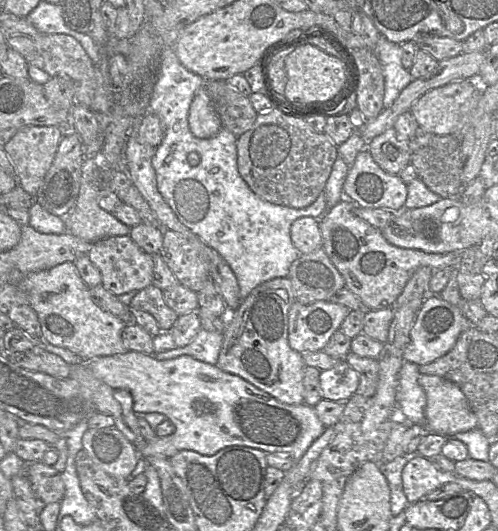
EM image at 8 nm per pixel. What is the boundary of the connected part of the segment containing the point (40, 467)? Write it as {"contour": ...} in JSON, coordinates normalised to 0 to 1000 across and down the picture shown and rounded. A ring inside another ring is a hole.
{"contour":[[[86,870],[56,872],[52,874],[52,895],[66,927],[84,951],[124,942],[131,927],[124,891],[106,878],[96,878]]]}

